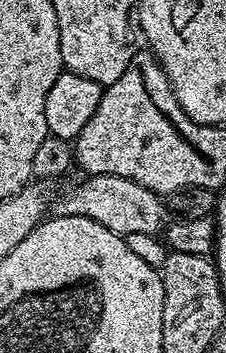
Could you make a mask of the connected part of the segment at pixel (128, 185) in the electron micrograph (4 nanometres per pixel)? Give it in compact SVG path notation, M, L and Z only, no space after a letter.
M87 175L84 180L84 183L69 188L56 203L54 200L55 215L89 217L89 221L97 221L97 225L105 225L105 229L124 237L129 233L159 235L164 230L165 203L155 191L145 189L145 185L137 185L137 181L129 181L125 177Z

